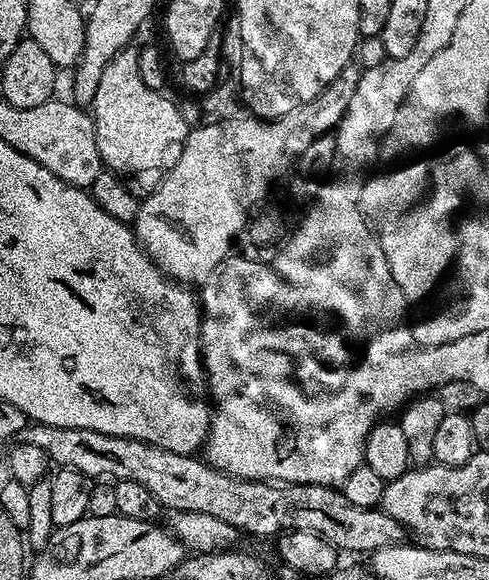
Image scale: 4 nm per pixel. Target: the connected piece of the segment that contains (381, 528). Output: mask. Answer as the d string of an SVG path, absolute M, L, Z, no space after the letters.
M31 422L16 437L17 442L28 445L40 445L50 459L51 464L58 467L71 467L80 473L97 477L97 475L111 475L111 480L140 481L144 489L152 492L152 497L167 512L195 511L208 513L212 517L220 517L220 521L228 521L237 531L250 535L271 535L277 537L283 531L303 531L316 533L338 548L339 552L363 551L369 553L379 551L385 547L395 547L407 538L406 528L385 515L381 509L369 507L360 509L360 505L352 505L348 497L337 487L324 485L304 485L303 483L271 483L261 479L235 479L224 471L217 471L215 467L194 455L180 455L166 449L160 449L154 443L141 443L135 439L116 437L96 433L92 429L64 429L56 425L44 425Z

